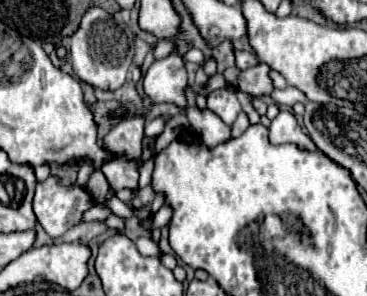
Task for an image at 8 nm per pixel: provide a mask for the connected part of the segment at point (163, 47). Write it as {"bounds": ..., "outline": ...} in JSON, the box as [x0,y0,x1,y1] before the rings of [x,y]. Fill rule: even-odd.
{"bounds":[154,40,176,60],"outline":[[[160,40],[160,42],[154,46],[154,58],[156,58],[156,60],[166,58],[166,56],[172,54],[174,50],[176,50],[176,48],[174,48],[172,42],[168,42],[168,40]]]}

